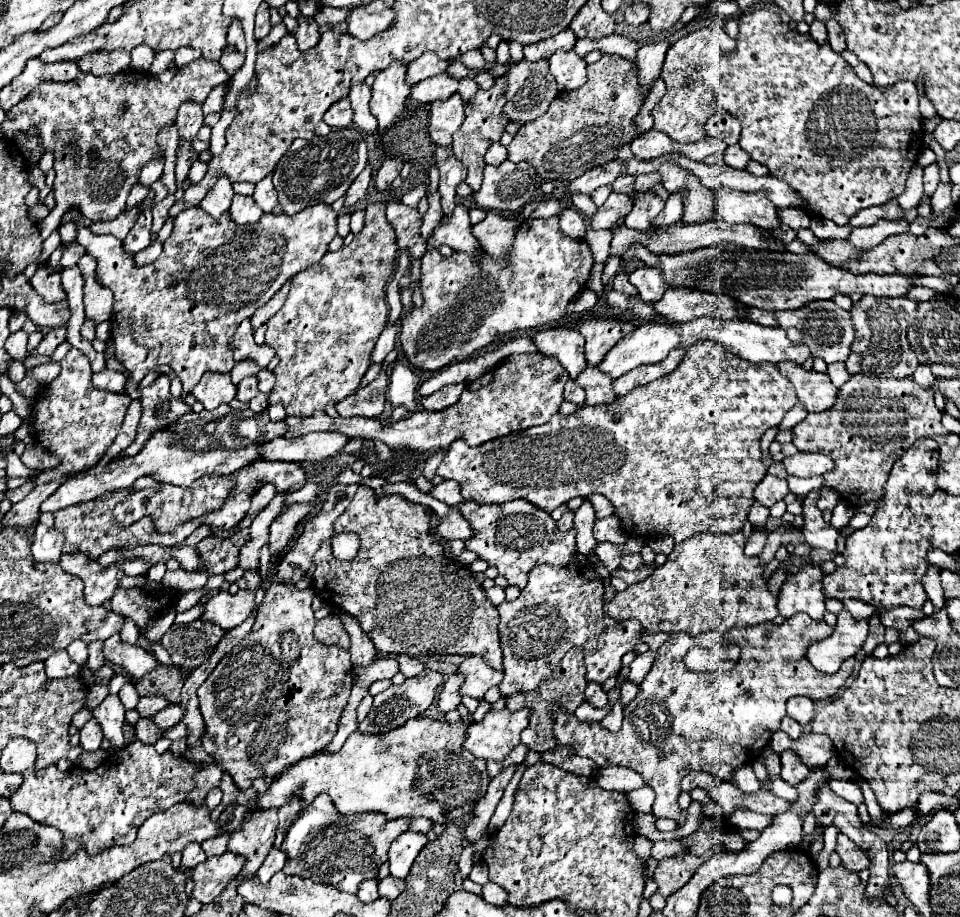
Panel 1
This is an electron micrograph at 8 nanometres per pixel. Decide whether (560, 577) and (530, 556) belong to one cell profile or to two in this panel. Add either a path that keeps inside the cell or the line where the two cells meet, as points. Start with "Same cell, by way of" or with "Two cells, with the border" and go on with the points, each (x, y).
Two cells, with the border (520, 591), (527, 584), (528, 574), (538, 564), (546, 563), (553, 567), (567, 566)

